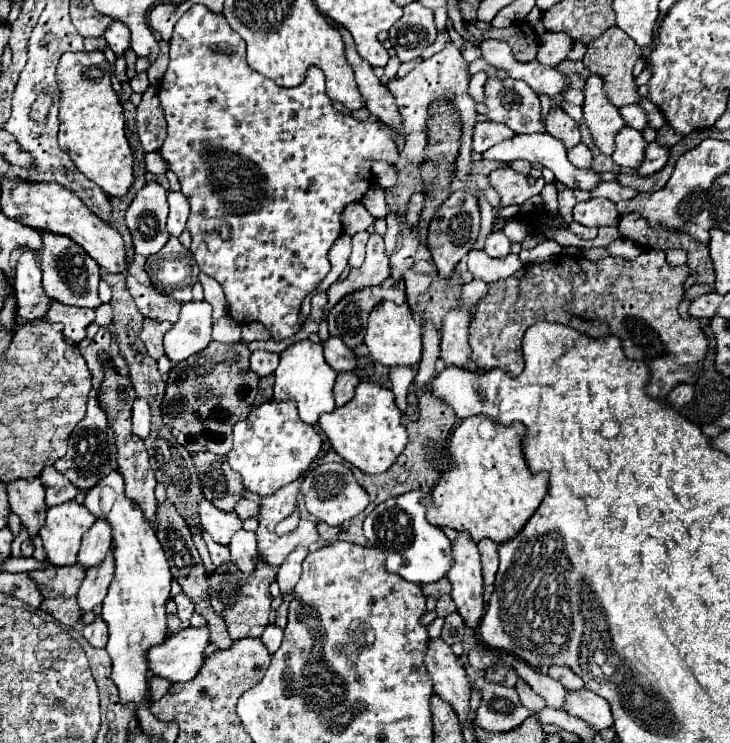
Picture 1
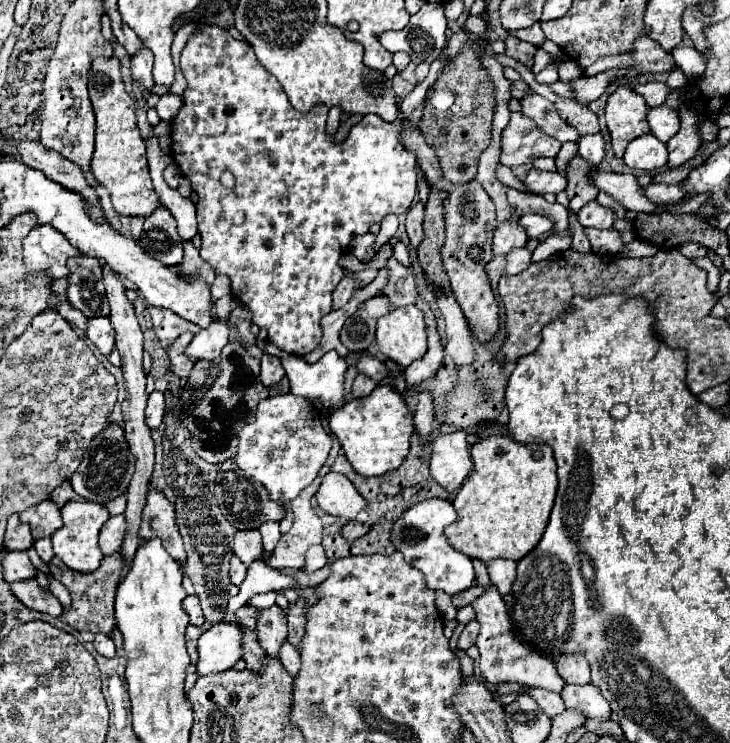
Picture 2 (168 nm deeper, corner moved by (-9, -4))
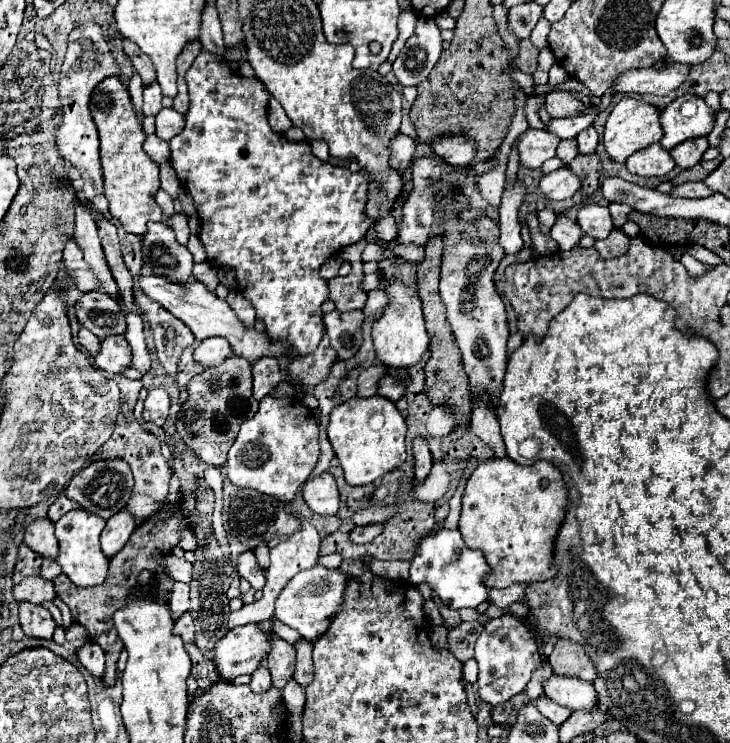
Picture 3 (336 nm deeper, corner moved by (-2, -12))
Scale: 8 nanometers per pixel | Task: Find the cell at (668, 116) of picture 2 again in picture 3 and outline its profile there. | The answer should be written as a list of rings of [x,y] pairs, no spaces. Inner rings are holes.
[[[686,94],[660,112],[660,124],[664,130],[660,144],[664,150],[672,150],[684,140],[708,136],[714,128],[714,110],[708,108],[700,96]]]

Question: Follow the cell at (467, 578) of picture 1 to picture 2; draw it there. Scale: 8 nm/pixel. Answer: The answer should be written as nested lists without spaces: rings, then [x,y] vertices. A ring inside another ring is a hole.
[[[489,586],[485,590],[485,594],[481,598],[477,598],[471,604],[477,612],[477,622],[481,624],[479,636],[477,636],[477,648],[481,652],[479,658],[479,668],[481,668],[481,676],[487,684],[499,686],[503,682],[515,682],[521,686],[531,686],[531,688],[545,688],[551,692],[561,692],[565,686],[565,680],[557,674],[555,662],[551,662],[549,658],[541,656],[539,652],[535,652],[527,642],[521,642],[515,638],[513,634],[513,622],[509,616],[509,608],[505,604],[505,600],[501,598],[501,594],[497,592],[495,586]]]

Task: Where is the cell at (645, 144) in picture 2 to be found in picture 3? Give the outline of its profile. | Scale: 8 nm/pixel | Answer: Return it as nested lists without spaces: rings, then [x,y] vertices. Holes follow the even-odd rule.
[[[652,144],[642,152],[634,152],[626,160],[626,168],[636,176],[664,176],[674,168],[674,160],[660,144]]]

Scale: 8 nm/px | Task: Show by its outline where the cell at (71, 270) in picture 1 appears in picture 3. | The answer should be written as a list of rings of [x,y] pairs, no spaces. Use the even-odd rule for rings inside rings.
[[[98,290],[86,292],[74,306],[78,322],[94,332],[98,338],[124,334],[126,320],[124,314],[118,312],[116,302]]]

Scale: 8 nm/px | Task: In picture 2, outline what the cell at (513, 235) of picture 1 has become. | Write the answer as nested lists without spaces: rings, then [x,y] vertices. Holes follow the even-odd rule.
[[[525,214],[519,218],[519,224],[527,230],[529,238],[539,238],[541,234],[549,232],[553,228],[553,218],[541,216],[541,214]]]

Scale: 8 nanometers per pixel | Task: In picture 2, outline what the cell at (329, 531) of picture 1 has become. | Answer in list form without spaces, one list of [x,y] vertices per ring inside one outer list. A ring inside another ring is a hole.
[[[351,520],[349,524],[345,524],[345,526],[343,526],[341,536],[343,536],[343,538],[347,538],[347,540],[355,540],[355,538],[365,536],[365,534],[369,532],[369,528],[371,528],[371,526],[367,526],[367,524],[359,524],[359,522]]]

